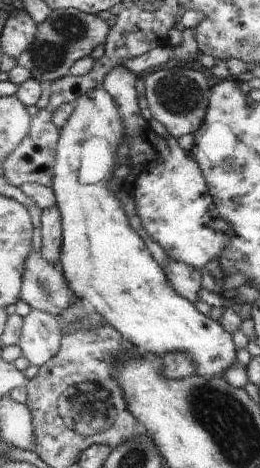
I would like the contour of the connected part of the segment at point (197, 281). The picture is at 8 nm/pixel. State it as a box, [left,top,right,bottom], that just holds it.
[165,259,202,303]

